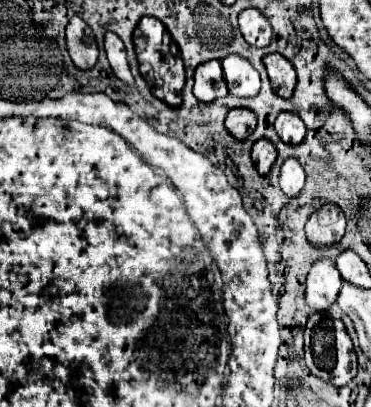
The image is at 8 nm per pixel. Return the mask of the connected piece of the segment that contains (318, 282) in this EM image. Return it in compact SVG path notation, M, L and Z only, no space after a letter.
M320 259L312 265L306 279L306 303L312 311L328 311L336 301L336 295L342 287L340 271L332 259Z

